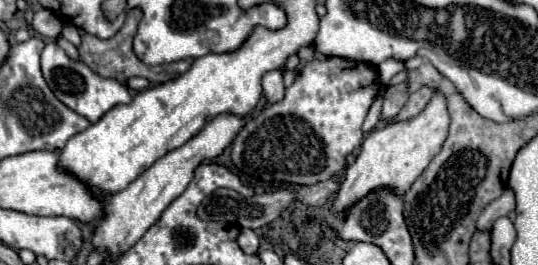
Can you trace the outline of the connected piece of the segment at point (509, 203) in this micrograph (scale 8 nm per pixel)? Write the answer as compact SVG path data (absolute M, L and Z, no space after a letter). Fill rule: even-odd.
M507 188L501 198L493 200L479 216L477 220L477 228L479 230L489 230L493 226L493 222L499 218L499 216L507 216L511 210L515 210L515 194L511 188Z

